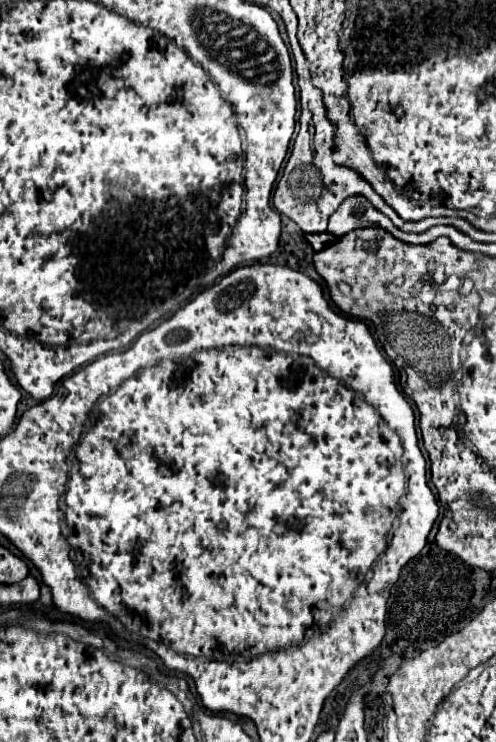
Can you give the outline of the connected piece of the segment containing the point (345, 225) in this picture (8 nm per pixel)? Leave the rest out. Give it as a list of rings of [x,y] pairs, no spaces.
[[[348,196],[338,206],[338,210],[330,216],[328,232],[334,236],[344,236],[350,230],[368,228],[368,226],[380,226],[384,230],[390,230],[390,234],[394,234],[394,236],[400,232],[388,216],[384,216],[378,208],[372,206],[372,202],[368,198]]]

